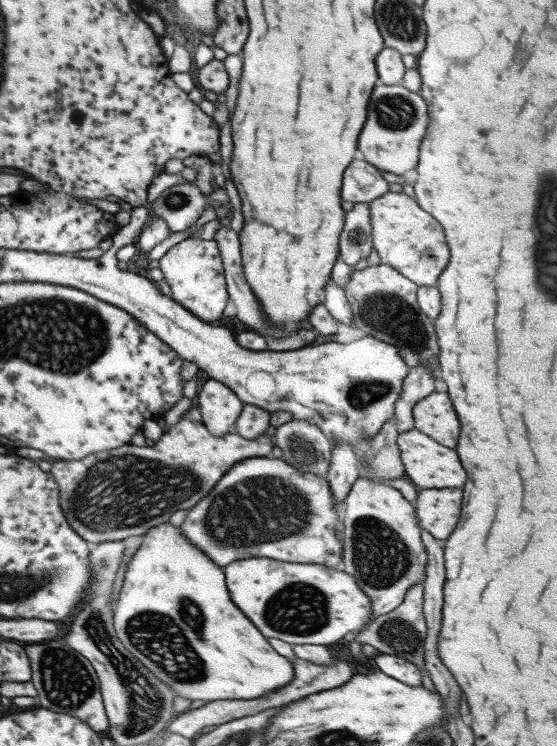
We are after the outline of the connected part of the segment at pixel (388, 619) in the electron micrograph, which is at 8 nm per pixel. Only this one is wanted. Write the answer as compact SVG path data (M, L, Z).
M424 583L412 585L405 594L403 601L398 608L380 616L370 622L366 628L362 629L354 638L354 641L360 644L368 643L381 653L391 655L400 655L409 661L412 661L424 674L425 667L425 643L427 637L427 622L423 612L424 606Z

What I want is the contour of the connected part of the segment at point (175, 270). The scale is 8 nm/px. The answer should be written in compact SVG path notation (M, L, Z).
M184 239L170 247L159 259L159 267L163 271L172 291L172 298L193 315L202 320L219 324L224 318L222 314L229 300L225 270L219 244L214 240Z

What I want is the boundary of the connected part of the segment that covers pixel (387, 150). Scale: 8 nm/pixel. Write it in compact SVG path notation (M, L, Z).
M377 84L371 92L367 112L366 123L358 137L359 156L386 174L402 176L416 168L420 145L428 126L428 110L422 95L408 90L402 84Z

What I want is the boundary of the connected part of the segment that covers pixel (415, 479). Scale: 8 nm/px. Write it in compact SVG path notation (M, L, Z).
M407 430L397 436L397 445L400 449L402 465L405 469L405 478L409 480L416 488L463 488L466 482L466 472L460 464L458 453L455 449L448 448L439 442L436 442L431 436L416 430Z

